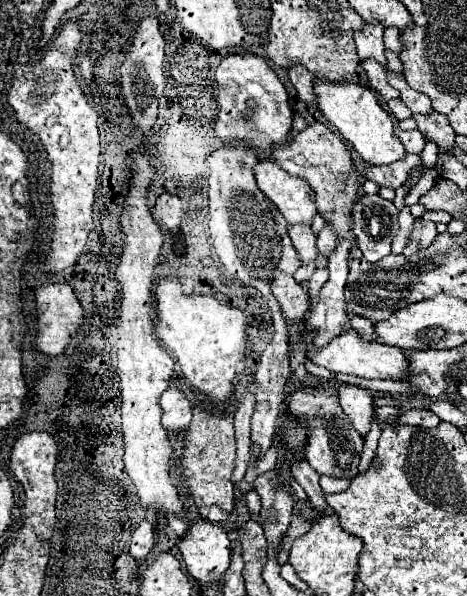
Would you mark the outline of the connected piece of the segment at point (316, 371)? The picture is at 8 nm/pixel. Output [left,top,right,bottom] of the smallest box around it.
[305,359,335,381]

